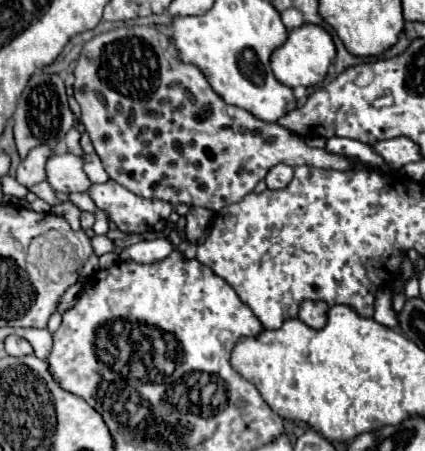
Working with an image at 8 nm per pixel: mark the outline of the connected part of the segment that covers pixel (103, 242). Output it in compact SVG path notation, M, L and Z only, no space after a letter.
M95 236L93 240L91 240L91 244L93 244L93 250L95 250L95 254L97 256L101 256L101 254L105 254L105 252L115 252L115 242L111 240L111 238L107 238L107 236Z

